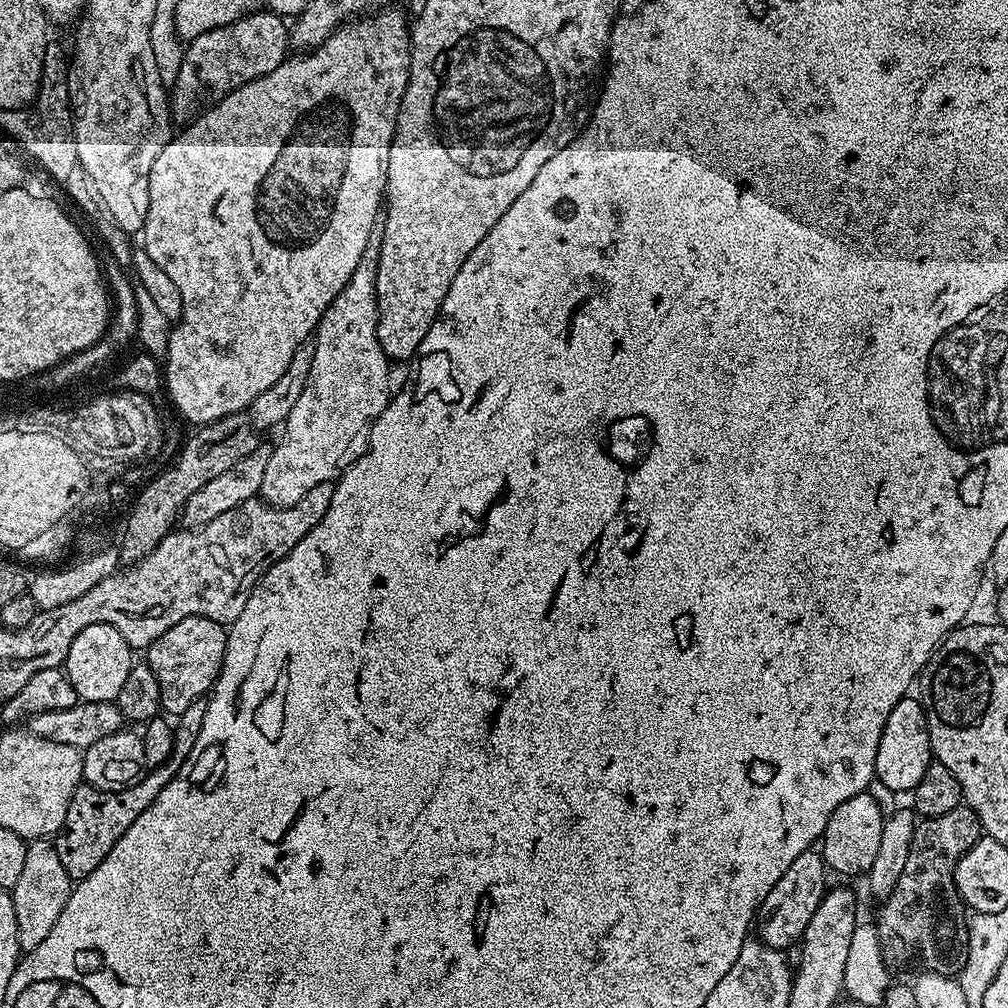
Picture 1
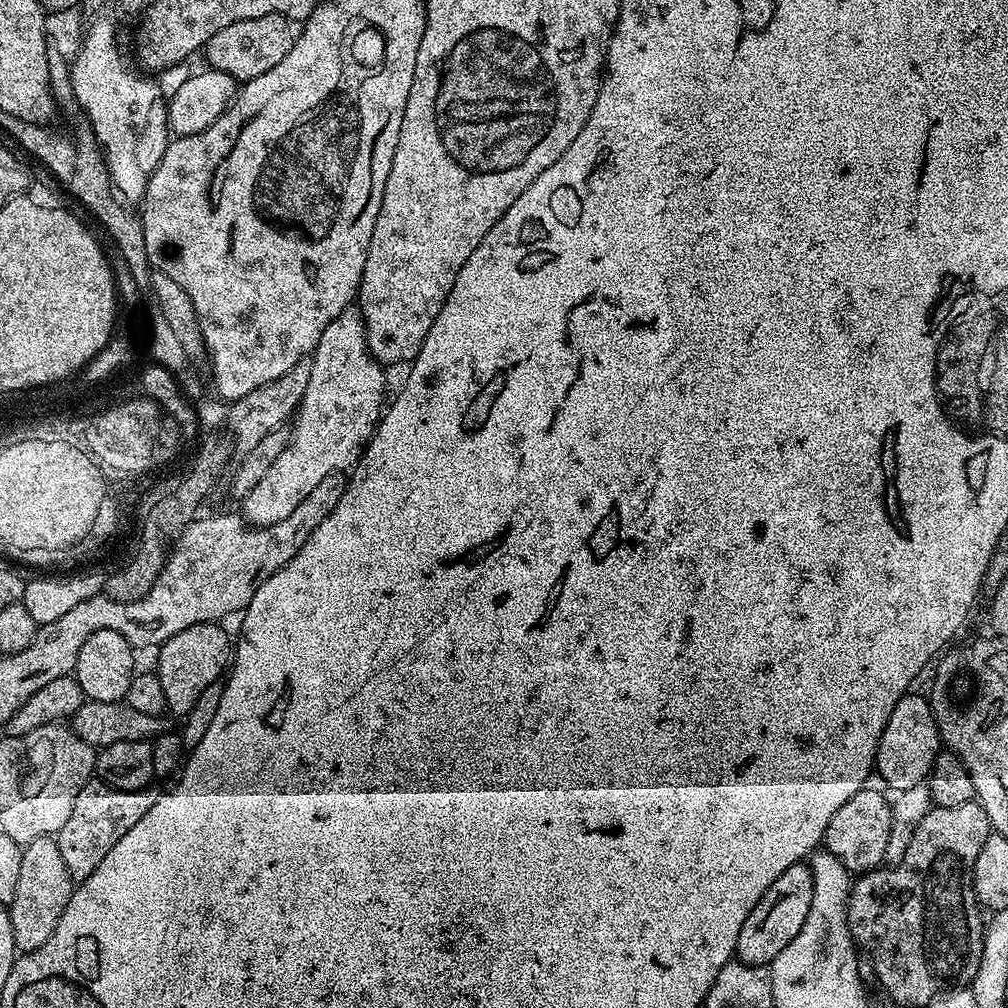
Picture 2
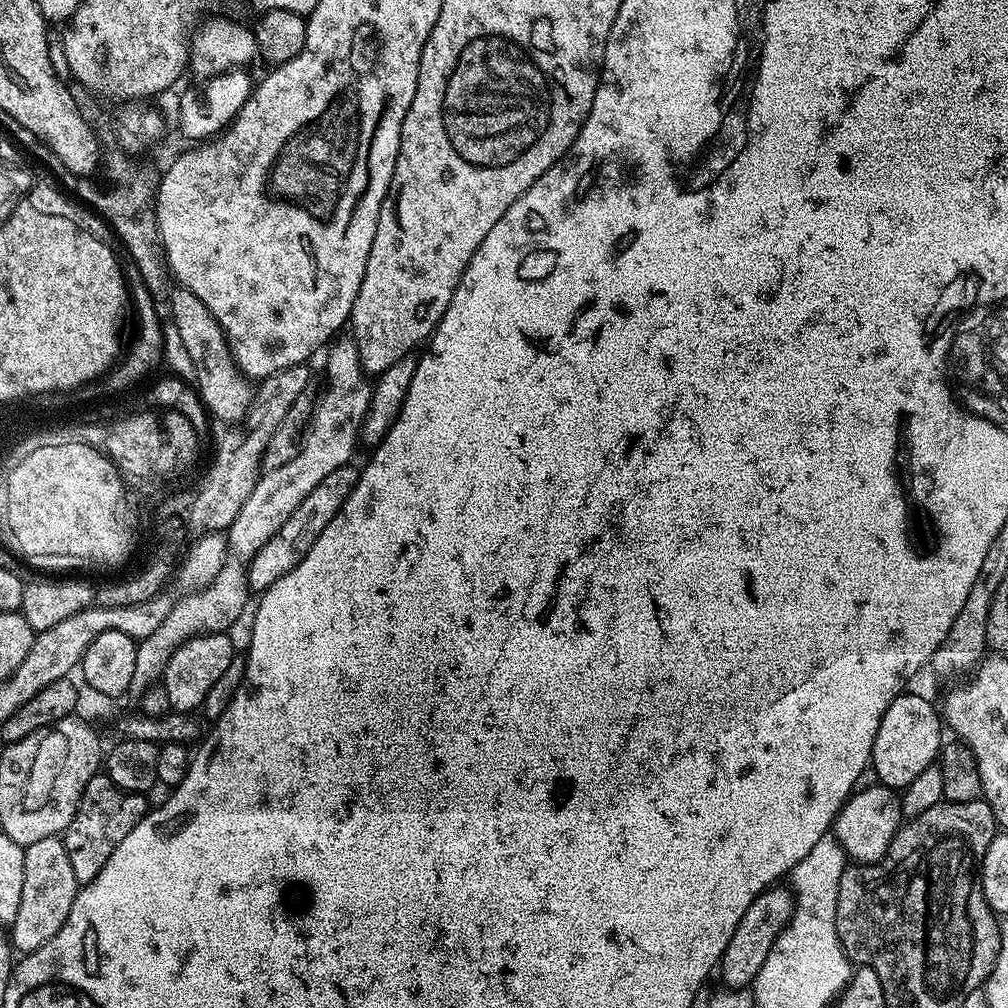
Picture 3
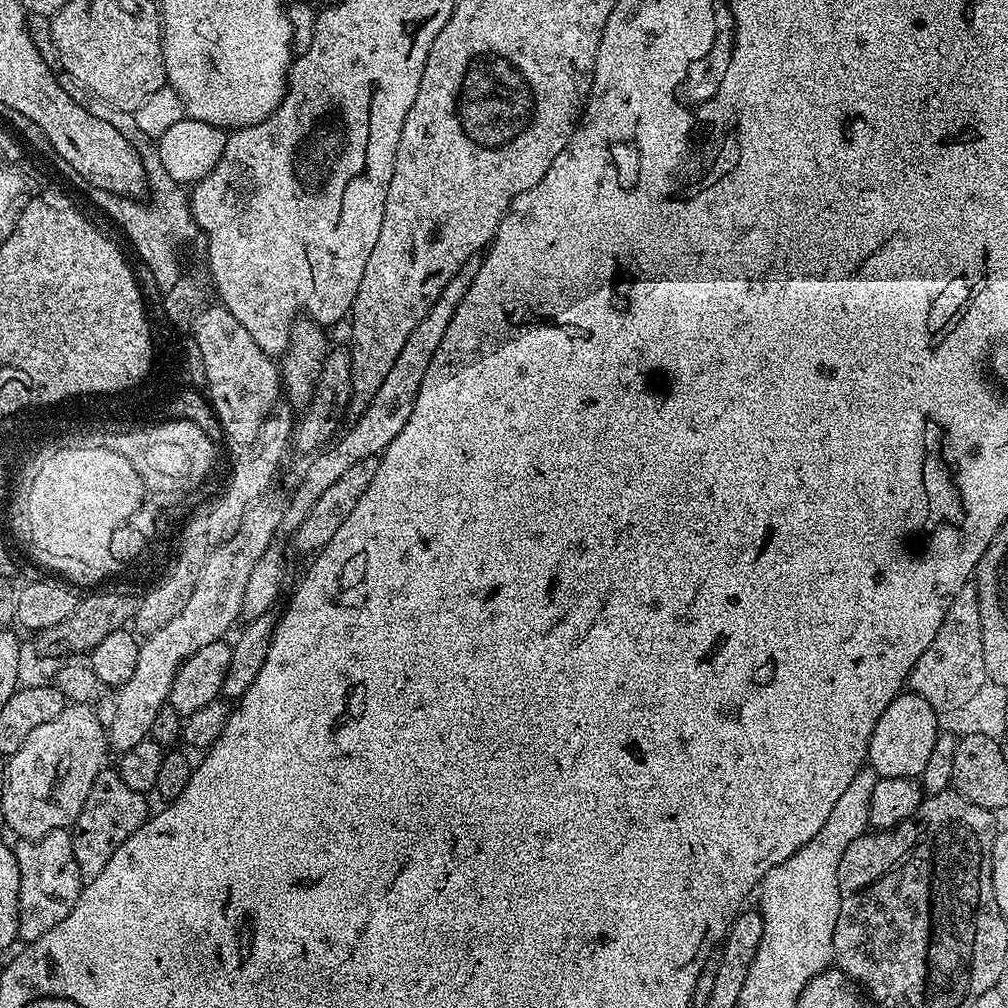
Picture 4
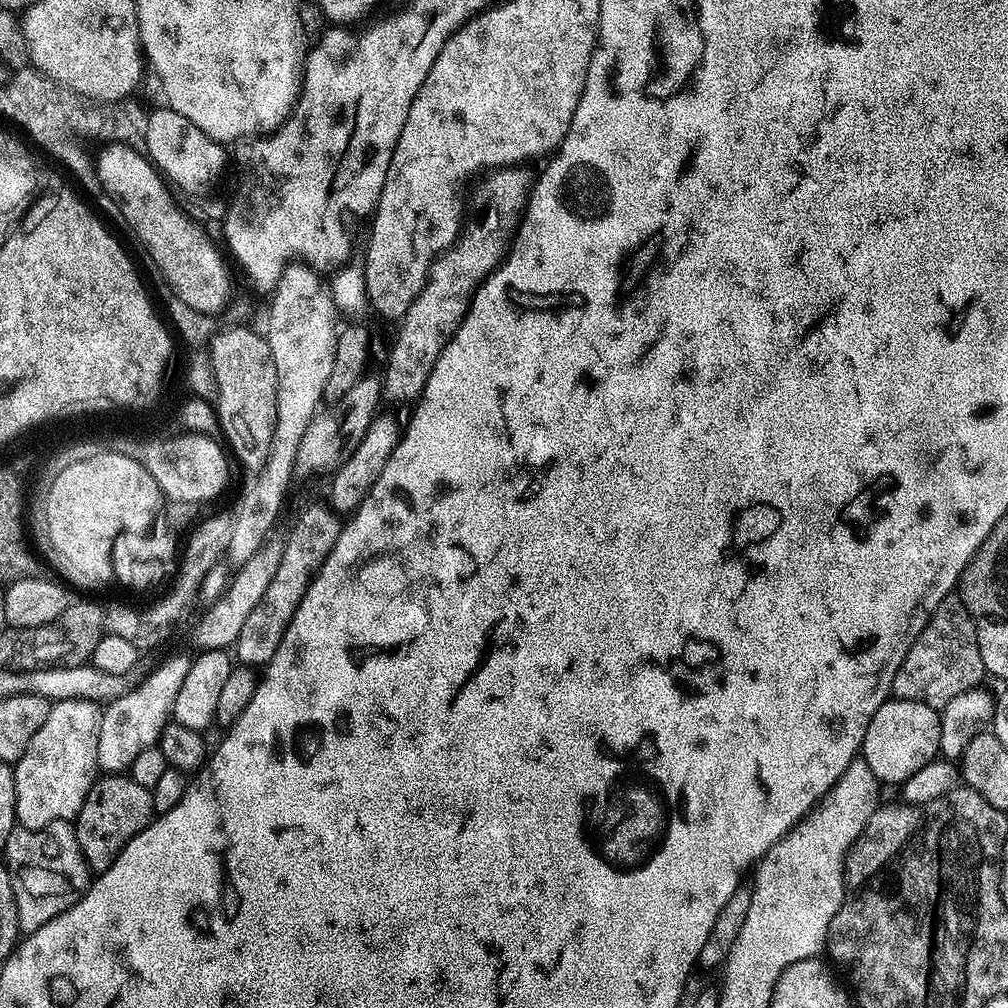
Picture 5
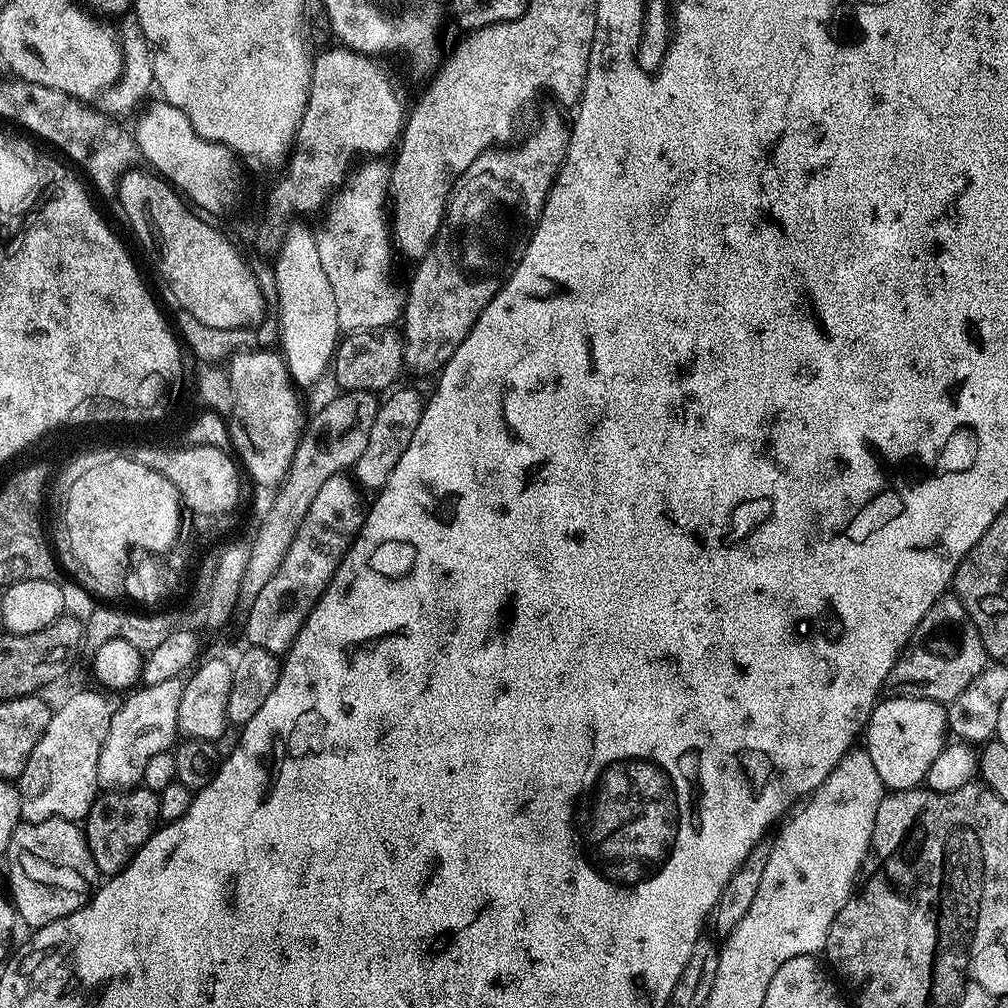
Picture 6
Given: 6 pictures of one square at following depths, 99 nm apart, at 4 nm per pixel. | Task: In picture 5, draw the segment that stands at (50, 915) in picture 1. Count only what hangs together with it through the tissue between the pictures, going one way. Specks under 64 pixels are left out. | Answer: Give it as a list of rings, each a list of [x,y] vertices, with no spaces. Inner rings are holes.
[[[59,820],[45,828],[12,829],[10,838],[2,850],[6,858],[7,867],[13,865],[21,867],[24,883],[29,889],[41,889],[47,893],[75,891],[75,888],[88,887],[90,883],[90,869],[84,861],[82,850],[76,845],[76,829],[69,821]]]

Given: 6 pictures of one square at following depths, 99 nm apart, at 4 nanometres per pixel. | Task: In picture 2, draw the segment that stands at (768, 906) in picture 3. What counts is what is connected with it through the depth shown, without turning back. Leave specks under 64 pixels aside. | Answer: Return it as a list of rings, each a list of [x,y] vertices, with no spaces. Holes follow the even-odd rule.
[[[801,862],[790,866],[783,874],[774,878],[774,886],[762,894],[758,906],[750,910],[750,918],[742,922],[742,930],[738,930],[735,959],[741,964],[768,966],[794,938],[798,938],[798,930],[806,923],[806,914],[810,914],[810,906],[814,898],[814,878],[811,867]]]

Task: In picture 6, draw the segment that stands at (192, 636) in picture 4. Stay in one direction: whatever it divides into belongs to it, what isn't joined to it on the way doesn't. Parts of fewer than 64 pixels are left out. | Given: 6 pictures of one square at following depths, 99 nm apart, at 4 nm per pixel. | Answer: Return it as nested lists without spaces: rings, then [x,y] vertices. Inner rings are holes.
[[[179,676],[166,678],[158,686],[140,686],[129,691],[124,705],[117,707],[110,718],[110,730],[106,734],[106,742],[102,746],[102,754],[98,754],[98,778],[104,790],[123,790],[135,788],[146,774],[146,762],[154,758],[154,754],[169,751],[178,740],[178,702],[182,702],[184,680]]]

